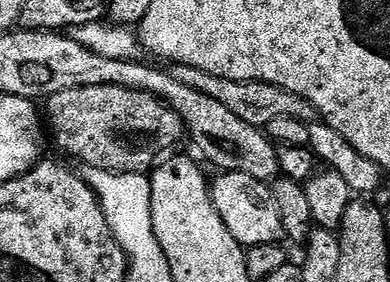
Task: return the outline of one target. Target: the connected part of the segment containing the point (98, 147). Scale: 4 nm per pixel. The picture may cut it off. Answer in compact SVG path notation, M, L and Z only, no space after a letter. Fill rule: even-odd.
M86 85L54 93L46 100L46 107L46 127L51 141L53 139L70 158L77 159L77 164L94 169L114 173L148 173L165 156L177 150L176 143L186 139L184 122L178 113L174 113L158 97L138 89Z

